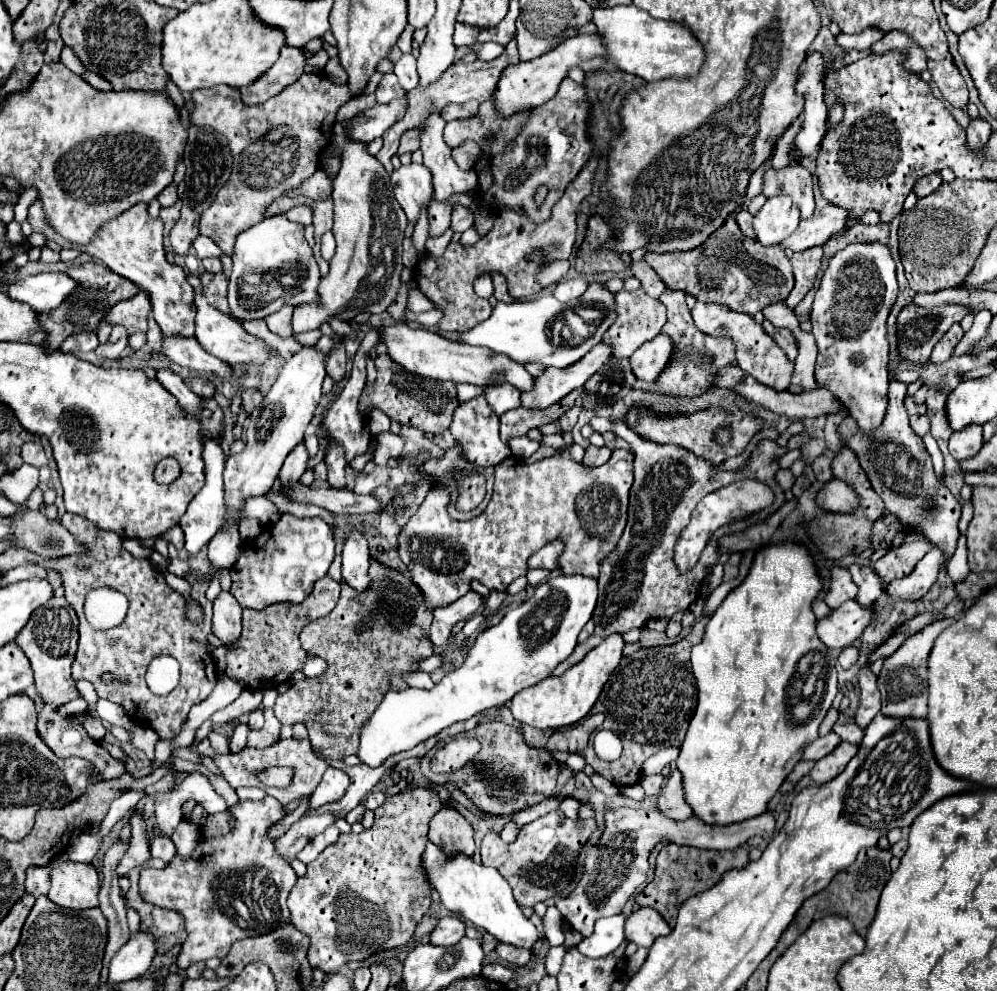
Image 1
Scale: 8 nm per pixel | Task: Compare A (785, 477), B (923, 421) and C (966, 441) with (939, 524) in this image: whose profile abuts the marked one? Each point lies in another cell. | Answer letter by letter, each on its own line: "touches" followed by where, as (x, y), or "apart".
A: apart
B: touches (913, 429)
C: apart

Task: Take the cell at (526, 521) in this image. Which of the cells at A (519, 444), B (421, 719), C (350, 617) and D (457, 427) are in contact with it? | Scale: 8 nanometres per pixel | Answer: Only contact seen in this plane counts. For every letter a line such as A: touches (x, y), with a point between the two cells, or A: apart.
A: touches (517, 457)
B: touches (577, 573)
C: touches (422, 593)
D: touches (502, 460)

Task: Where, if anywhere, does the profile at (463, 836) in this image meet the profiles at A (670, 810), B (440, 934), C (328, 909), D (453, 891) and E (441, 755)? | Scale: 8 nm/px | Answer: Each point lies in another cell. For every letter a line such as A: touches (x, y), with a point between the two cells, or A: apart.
A: apart
B: apart
C: touches (429, 822)
D: touches (450, 852)
E: apart

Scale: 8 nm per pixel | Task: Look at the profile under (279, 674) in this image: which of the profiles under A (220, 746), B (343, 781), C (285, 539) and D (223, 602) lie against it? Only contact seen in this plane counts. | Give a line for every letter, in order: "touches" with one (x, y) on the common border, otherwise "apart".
A: apart
B: apart
C: touches (286, 601)
D: touches (241, 628)

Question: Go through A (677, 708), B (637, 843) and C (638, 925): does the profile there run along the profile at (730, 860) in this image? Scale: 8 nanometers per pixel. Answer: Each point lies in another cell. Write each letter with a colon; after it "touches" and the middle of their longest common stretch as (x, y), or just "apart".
A: apart
B: touches (704, 848)
C: touches (659, 913)

